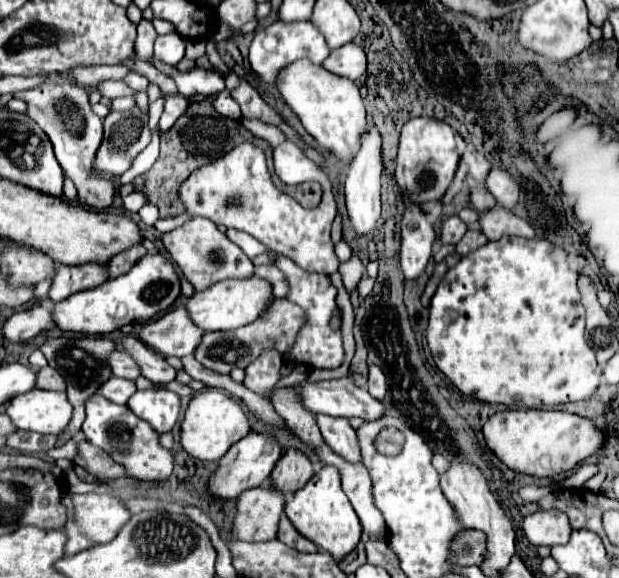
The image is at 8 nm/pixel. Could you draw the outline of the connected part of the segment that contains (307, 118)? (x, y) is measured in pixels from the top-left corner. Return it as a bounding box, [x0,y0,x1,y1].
[276,58,368,162]

